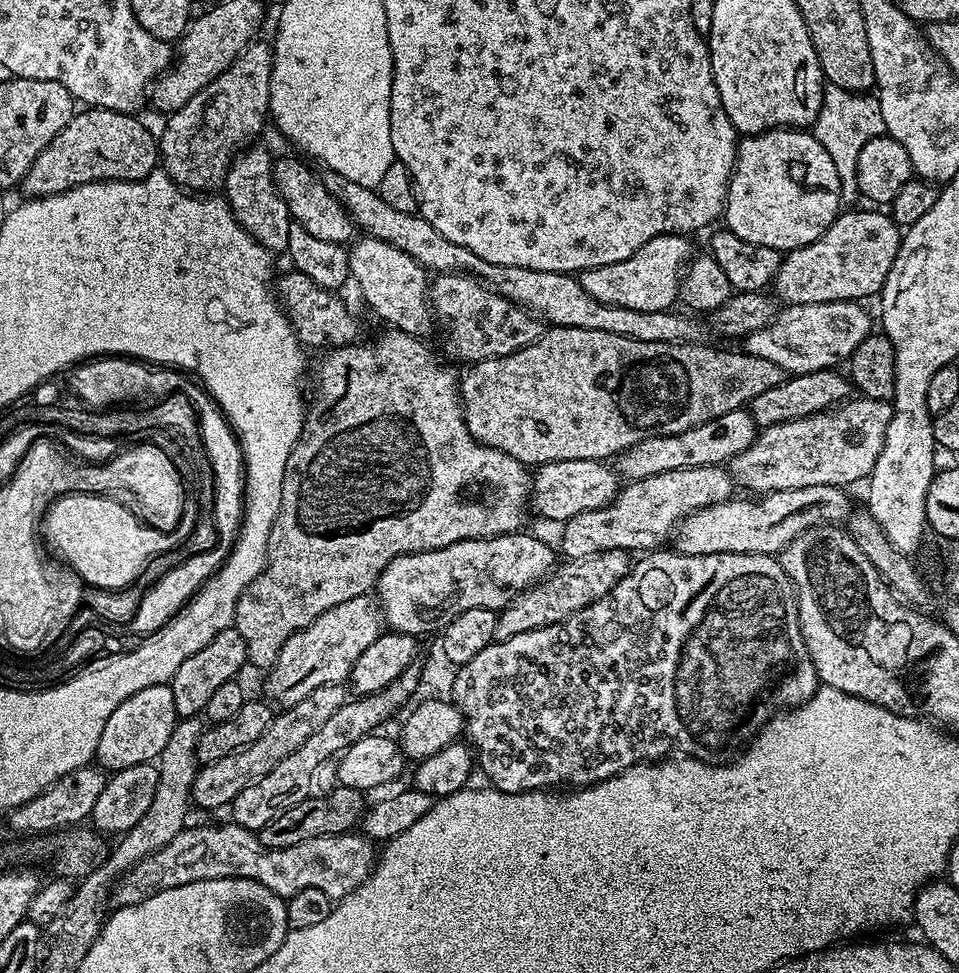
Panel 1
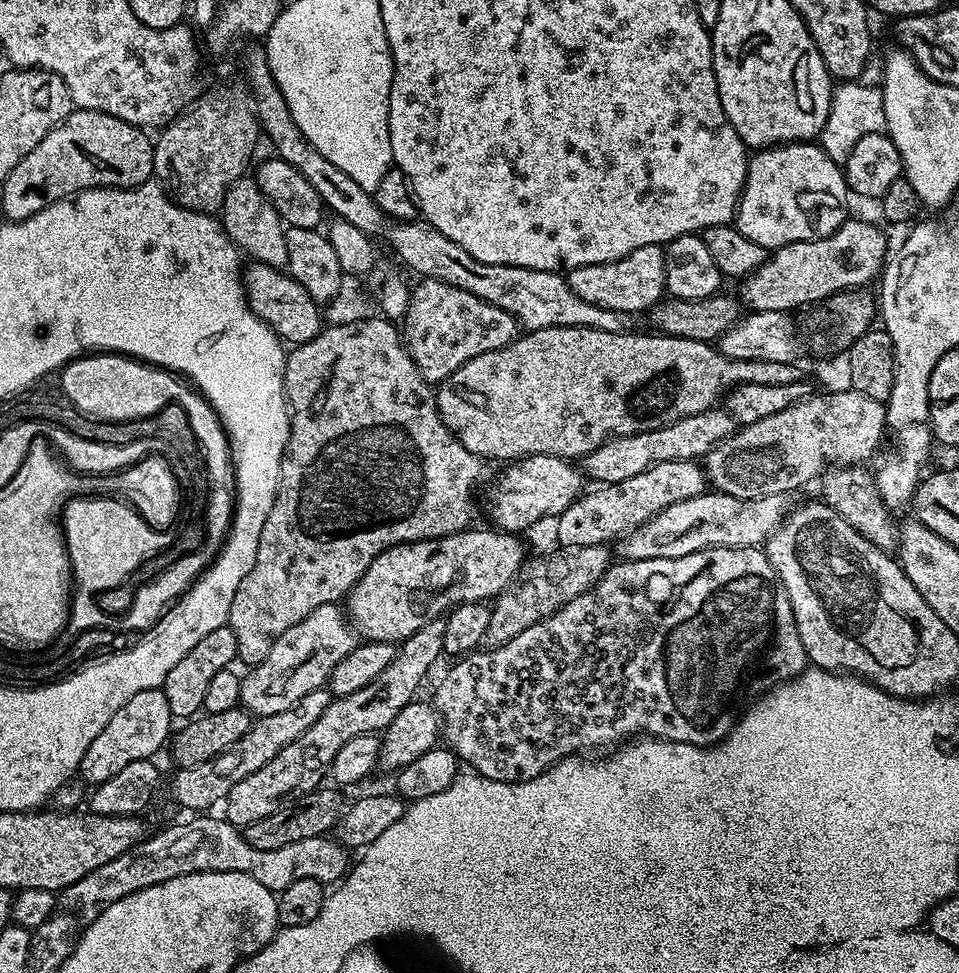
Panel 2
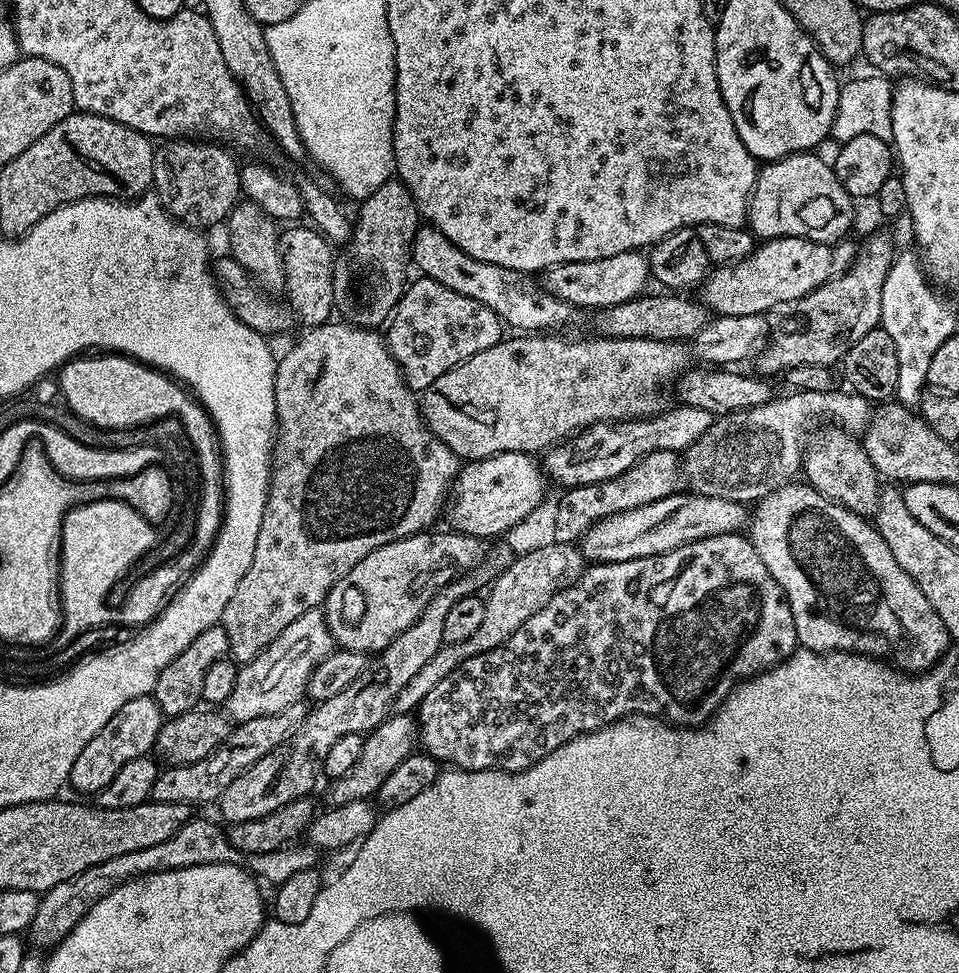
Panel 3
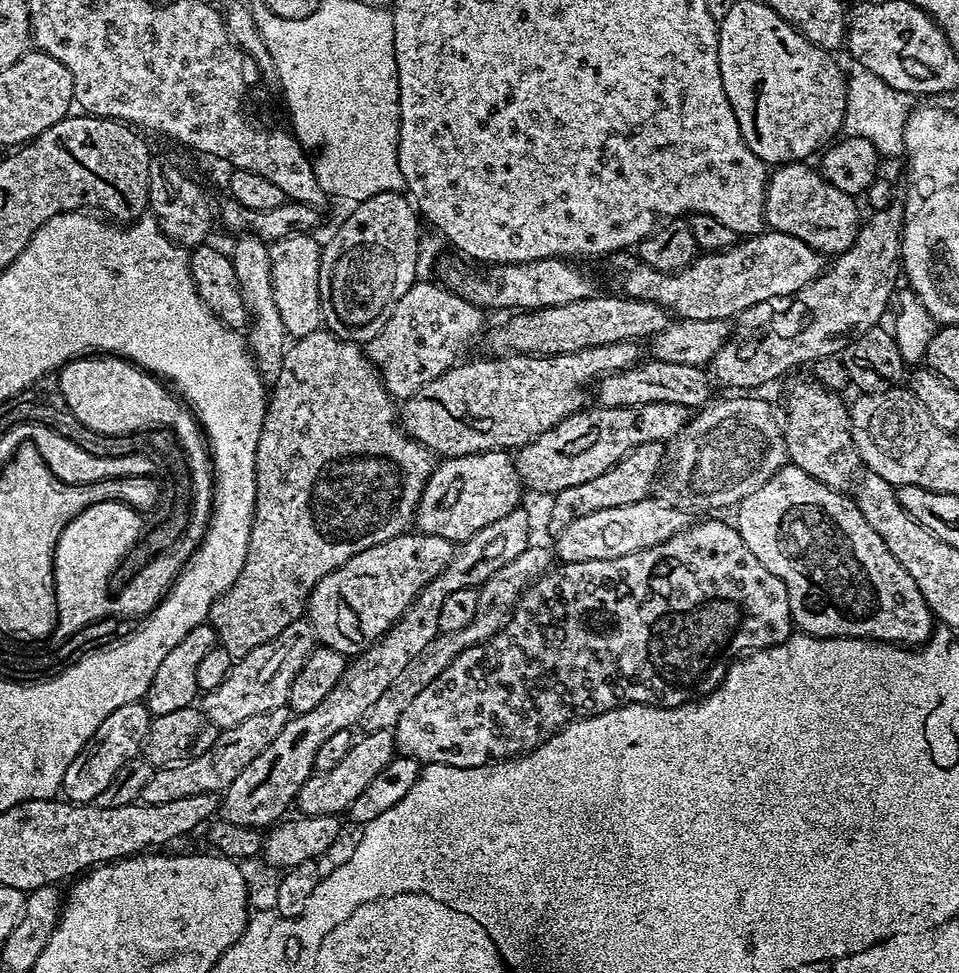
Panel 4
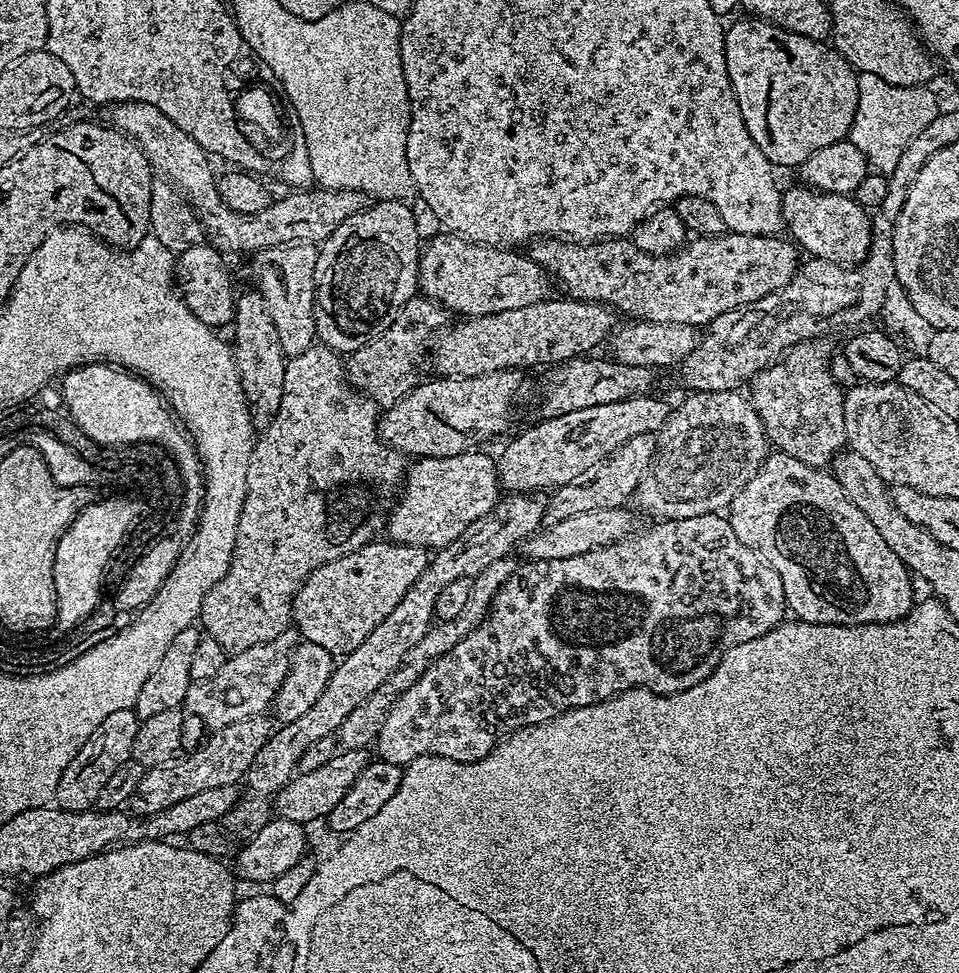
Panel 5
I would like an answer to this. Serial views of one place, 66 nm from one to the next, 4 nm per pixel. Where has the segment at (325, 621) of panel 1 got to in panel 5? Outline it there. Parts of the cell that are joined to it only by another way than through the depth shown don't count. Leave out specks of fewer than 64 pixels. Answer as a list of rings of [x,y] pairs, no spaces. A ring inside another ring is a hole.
[[[290,626],[270,642],[231,653],[225,665],[213,678],[190,683],[183,703],[185,711],[206,724],[210,730],[225,728],[245,718],[263,715],[271,707],[278,687],[286,676],[286,670],[289,669],[292,652],[299,643],[299,631]]]

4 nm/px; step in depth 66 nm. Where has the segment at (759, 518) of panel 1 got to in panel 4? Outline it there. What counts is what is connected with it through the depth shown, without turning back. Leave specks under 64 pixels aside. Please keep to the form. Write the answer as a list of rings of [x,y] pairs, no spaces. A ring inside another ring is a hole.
[[[663,498],[630,502],[630,506],[610,506],[610,510],[594,510],[594,514],[576,518],[570,522],[570,526],[566,526],[566,530],[555,533],[554,556],[565,564],[622,558],[626,554],[634,554],[674,538],[674,534],[688,527],[688,516],[685,509],[676,508]]]

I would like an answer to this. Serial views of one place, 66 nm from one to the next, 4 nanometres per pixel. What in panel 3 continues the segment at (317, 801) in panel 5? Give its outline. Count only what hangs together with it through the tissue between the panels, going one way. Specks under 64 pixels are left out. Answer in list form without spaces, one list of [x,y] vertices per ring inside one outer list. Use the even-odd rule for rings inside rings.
[[[389,714],[384,721],[364,736],[362,754],[358,754],[358,762],[342,778],[331,781],[328,788],[328,804],[335,806],[346,802],[358,802],[375,797],[392,770],[414,752],[418,744],[418,724],[411,715]]]

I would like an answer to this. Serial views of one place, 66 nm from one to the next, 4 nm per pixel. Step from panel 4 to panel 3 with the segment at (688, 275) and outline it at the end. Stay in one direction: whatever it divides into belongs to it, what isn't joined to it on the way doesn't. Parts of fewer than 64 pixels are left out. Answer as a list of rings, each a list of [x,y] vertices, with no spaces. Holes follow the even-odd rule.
[[[779,236],[773,240],[764,240],[749,256],[741,260],[736,260],[727,266],[713,267],[699,285],[698,299],[709,313],[716,316],[764,316],[782,302],[794,302],[810,294],[810,290],[818,290],[818,286],[840,275],[853,259],[854,248],[851,248],[848,242],[840,242],[833,247],[831,244],[819,244],[801,236]]]

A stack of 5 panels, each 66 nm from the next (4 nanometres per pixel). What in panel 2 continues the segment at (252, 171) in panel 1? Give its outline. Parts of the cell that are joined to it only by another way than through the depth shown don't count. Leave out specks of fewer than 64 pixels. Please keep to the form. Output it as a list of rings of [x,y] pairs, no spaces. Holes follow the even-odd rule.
[[[241,178],[235,180],[226,192],[224,206],[218,213],[218,219],[224,226],[224,232],[240,249],[245,257],[255,263],[265,264],[271,268],[283,269],[288,263],[286,250],[286,225],[284,220],[274,210],[274,206],[258,190],[255,179]]]

